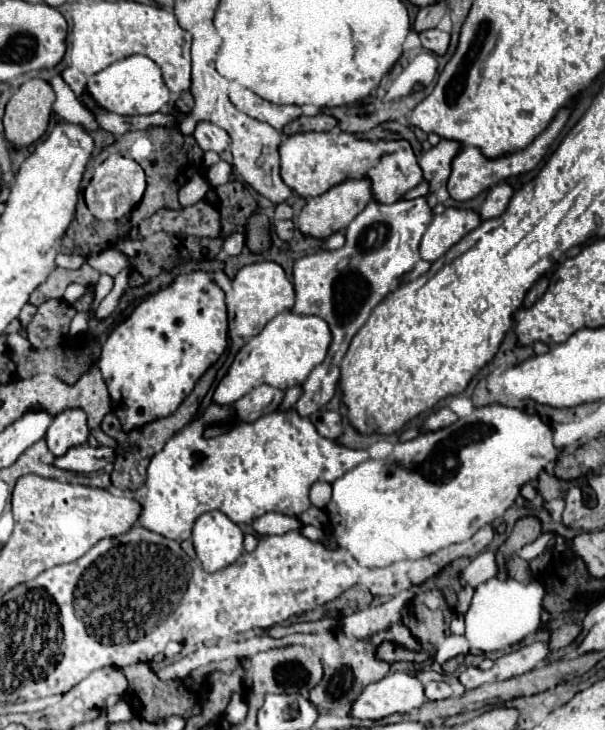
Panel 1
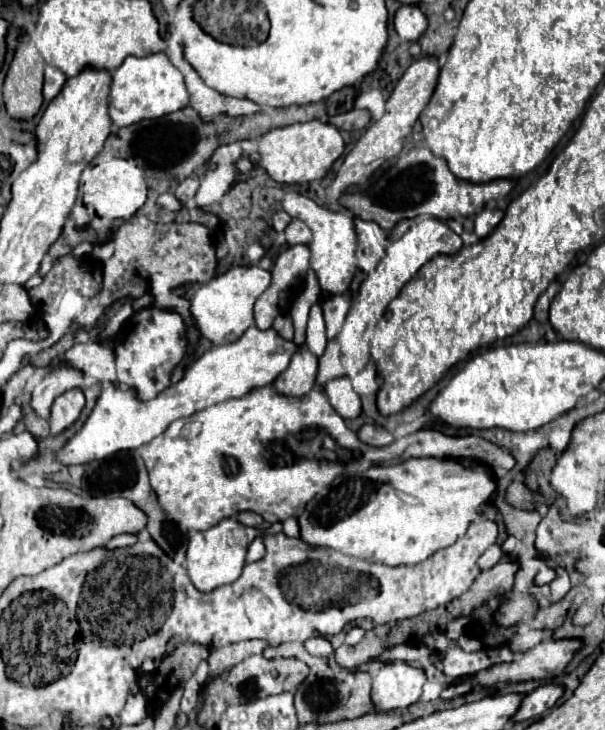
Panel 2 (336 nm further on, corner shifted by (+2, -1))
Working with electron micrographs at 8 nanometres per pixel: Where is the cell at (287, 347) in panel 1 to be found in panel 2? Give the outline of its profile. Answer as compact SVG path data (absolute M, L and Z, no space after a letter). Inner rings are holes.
M252 326L236 342L206 350L200 358L186 366L180 382L170 384L152 400L140 400L134 388L120 390L114 384L104 384L90 416L86 418L82 428L62 446L56 458L64 466L74 466L109 458L117 452L134 451L144 442L160 436L178 418L188 418L204 406L218 404L228 398L240 398L252 388L272 384L276 376L288 368L288 362L296 348L298 346L294 342L280 338L272 328L256 330L256 326Z

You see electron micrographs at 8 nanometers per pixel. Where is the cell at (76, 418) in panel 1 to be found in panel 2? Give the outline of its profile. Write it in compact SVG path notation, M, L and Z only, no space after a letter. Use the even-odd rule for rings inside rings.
M80 388L60 394L50 408L50 432L58 434L64 428L68 428L80 416L82 408L84 408L84 394Z

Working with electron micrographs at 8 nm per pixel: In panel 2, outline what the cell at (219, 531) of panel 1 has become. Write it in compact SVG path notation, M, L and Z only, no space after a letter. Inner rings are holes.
M226 518L218 522L216 526L204 530L204 532L190 532L190 544L186 554L186 570L192 580L192 584L200 592L212 592L218 586L232 584L246 564L246 550L248 544L258 536L260 532L256 528L248 528L240 524L234 518Z

